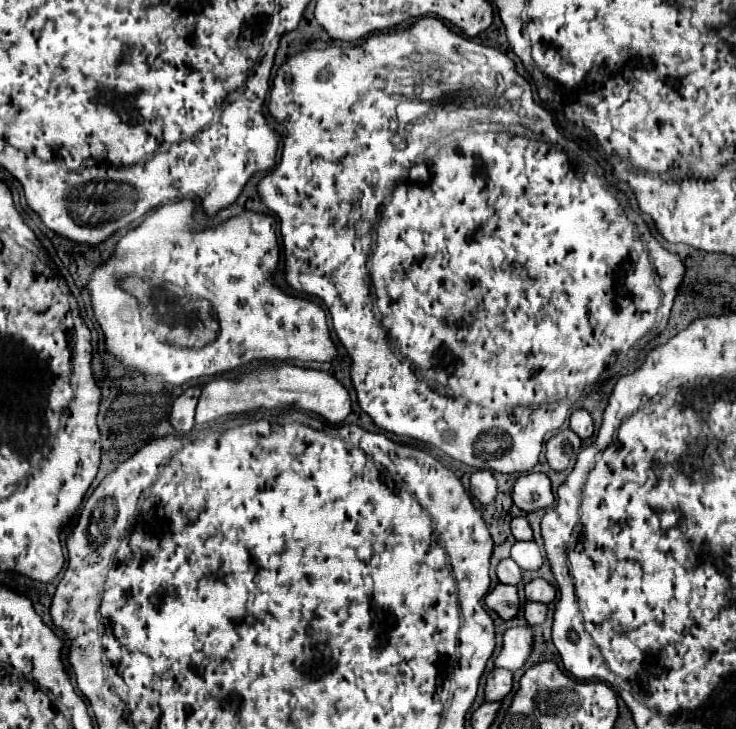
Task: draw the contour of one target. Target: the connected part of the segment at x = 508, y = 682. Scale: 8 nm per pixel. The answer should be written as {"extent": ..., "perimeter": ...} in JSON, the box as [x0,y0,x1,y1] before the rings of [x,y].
{"extent":[485,668,513,702],"perimeter":[[[495,668],[487,676],[485,700],[487,702],[501,702],[511,690],[513,690],[513,672],[503,670],[503,668]]]}

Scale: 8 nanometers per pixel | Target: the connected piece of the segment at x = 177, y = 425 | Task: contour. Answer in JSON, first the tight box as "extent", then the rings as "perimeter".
{"extent":[171,386,201,434],"perimeter":[[[189,386],[175,402],[171,410],[171,424],[179,434],[185,434],[195,424],[195,406],[201,394],[201,386]]]}

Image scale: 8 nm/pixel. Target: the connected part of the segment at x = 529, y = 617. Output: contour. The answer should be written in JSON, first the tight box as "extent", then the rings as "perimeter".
{"extent":[525,602,547,624],"perimeter":[[[525,602],[525,620],[527,624],[543,624],[547,618],[547,606],[541,602]]]}

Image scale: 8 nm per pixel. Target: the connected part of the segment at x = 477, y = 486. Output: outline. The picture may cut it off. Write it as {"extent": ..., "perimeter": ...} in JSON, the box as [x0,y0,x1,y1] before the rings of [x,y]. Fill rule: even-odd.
{"extent":[471,470,497,504],"perimeter":[[[479,470],[471,476],[471,494],[481,504],[493,504],[497,496],[497,482],[489,470]]]}

